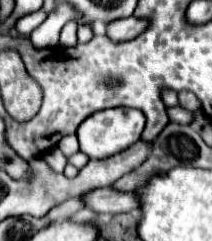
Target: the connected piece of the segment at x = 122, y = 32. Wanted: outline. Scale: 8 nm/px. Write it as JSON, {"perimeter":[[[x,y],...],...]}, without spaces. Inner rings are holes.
{"perimeter":[[[131,16],[131,18],[119,20],[119,22],[107,24],[107,36],[111,36],[111,40],[125,42],[125,40],[131,40],[131,38],[139,36],[147,26],[149,26],[149,20],[145,22],[143,18]]]}

